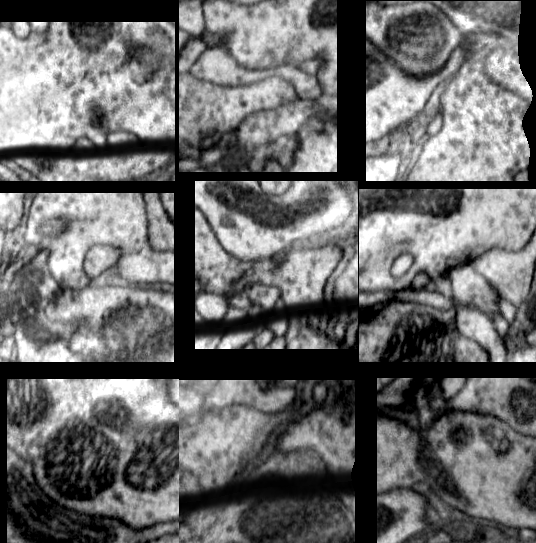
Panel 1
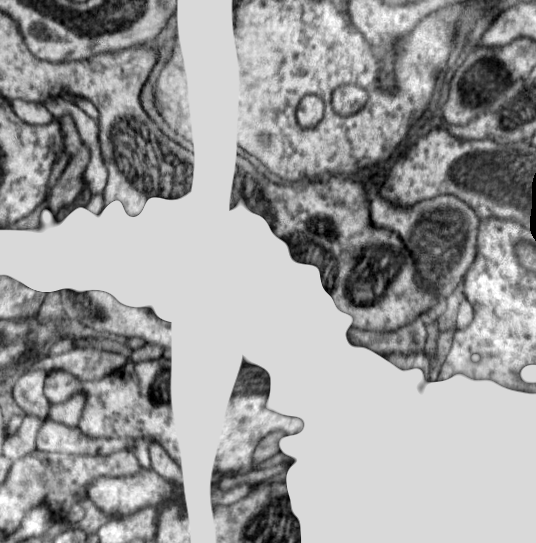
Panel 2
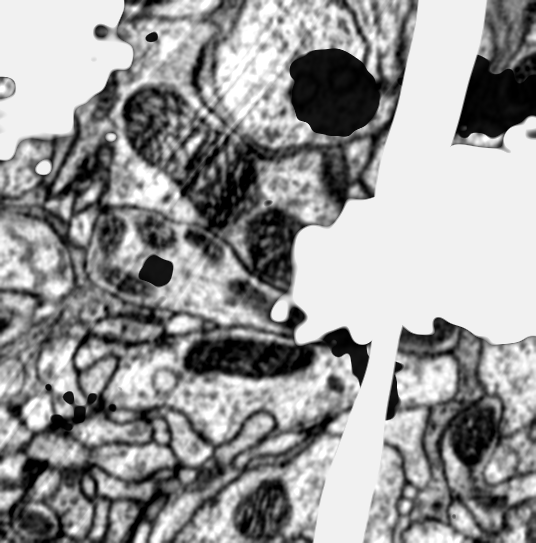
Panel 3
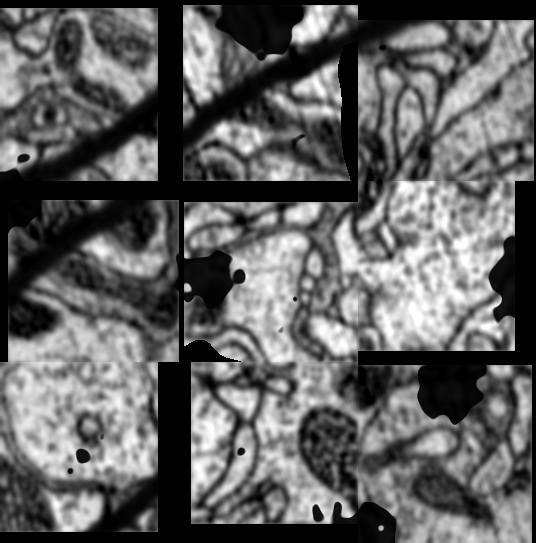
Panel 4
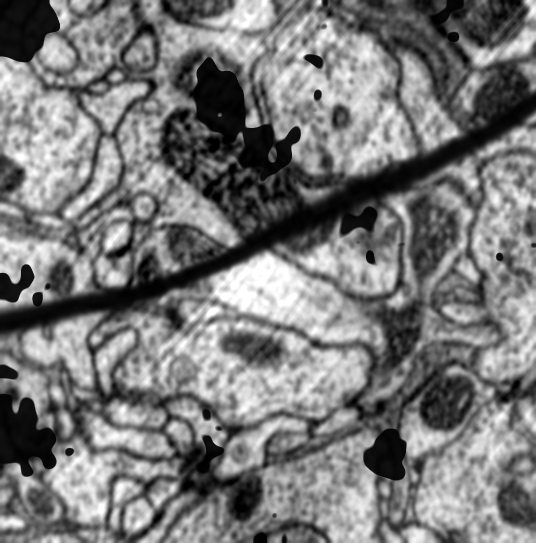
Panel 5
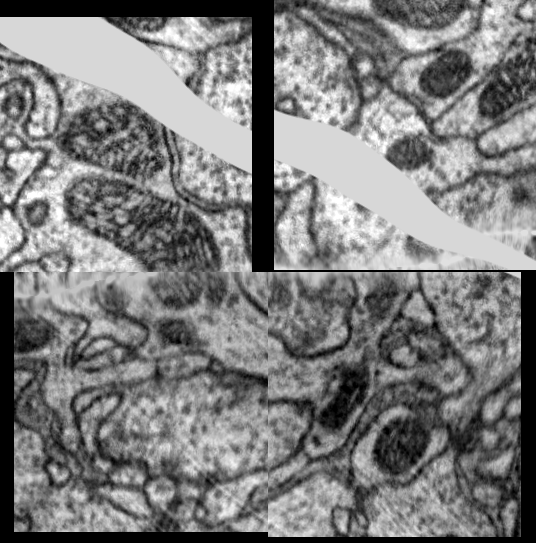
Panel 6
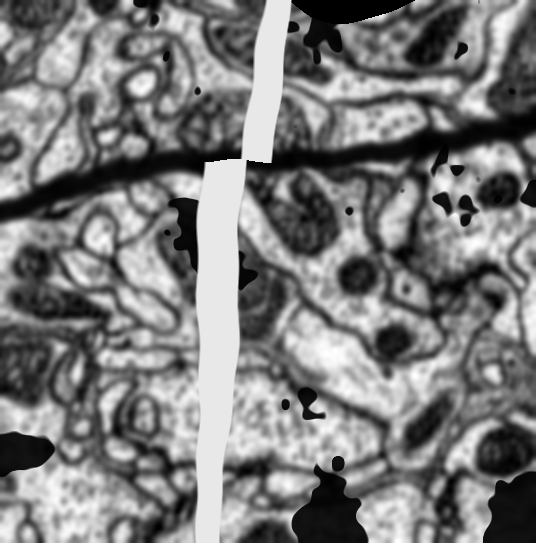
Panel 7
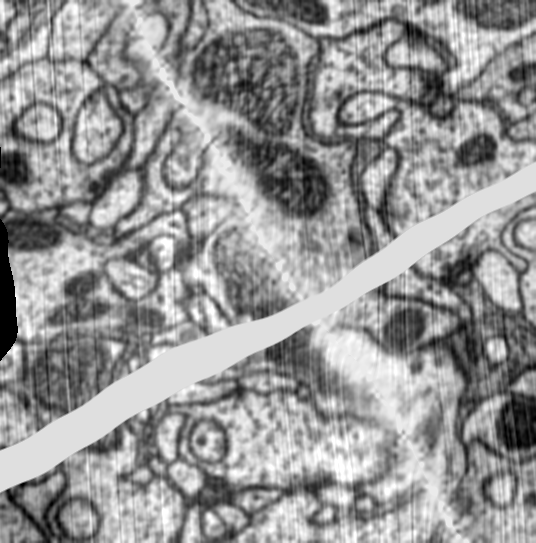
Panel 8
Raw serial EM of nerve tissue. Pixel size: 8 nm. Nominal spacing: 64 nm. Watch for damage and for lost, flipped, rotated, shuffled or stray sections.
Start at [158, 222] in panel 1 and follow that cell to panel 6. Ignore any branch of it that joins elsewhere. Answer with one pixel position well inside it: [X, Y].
[515, 408]

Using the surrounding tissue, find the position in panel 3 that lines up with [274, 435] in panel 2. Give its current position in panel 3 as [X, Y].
[255, 414]

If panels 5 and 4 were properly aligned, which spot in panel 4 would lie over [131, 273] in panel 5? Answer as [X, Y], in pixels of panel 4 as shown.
[50, 46]

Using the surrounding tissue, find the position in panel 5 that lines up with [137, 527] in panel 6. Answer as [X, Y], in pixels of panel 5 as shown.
[155, 470]

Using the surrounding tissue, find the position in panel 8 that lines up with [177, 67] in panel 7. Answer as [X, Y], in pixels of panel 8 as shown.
[186, 16]

